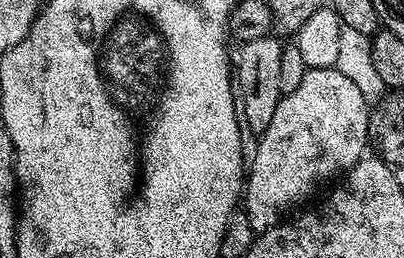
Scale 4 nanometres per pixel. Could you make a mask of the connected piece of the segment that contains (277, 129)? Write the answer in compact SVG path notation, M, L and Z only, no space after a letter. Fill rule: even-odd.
M336 67L307 68L304 79L300 79L296 86L296 91L278 98L272 123L268 123L266 130L257 138L258 146L254 149L254 158L251 161L249 158L248 172L244 177L244 211L255 234L277 225L287 214L297 210L301 201L308 200L325 181L333 182L364 156L368 149L370 114L366 97L360 95L352 79L348 79L348 75L344 75Z

